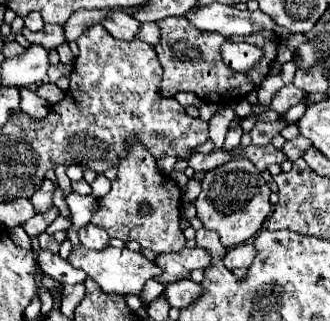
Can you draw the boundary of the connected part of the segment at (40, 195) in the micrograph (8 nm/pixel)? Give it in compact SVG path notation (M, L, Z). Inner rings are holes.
M44 179L42 187L30 199L36 213L44 213L44 211L48 211L52 207L52 193L54 193L54 185L48 179Z

